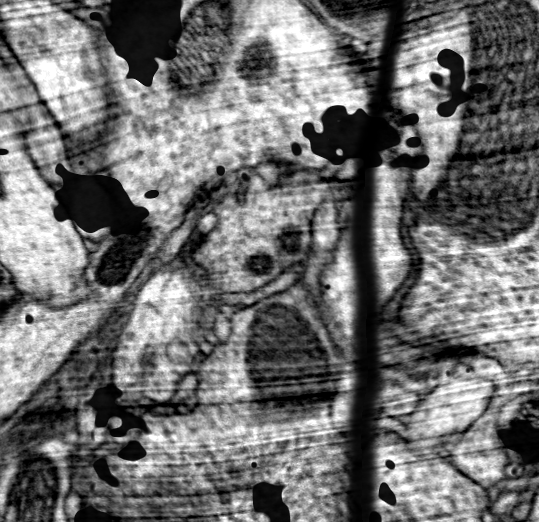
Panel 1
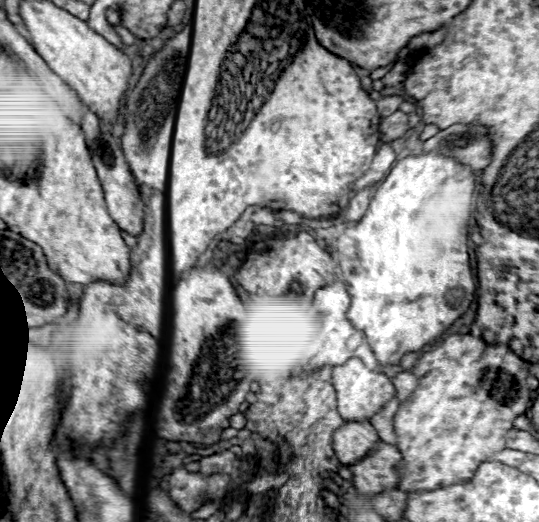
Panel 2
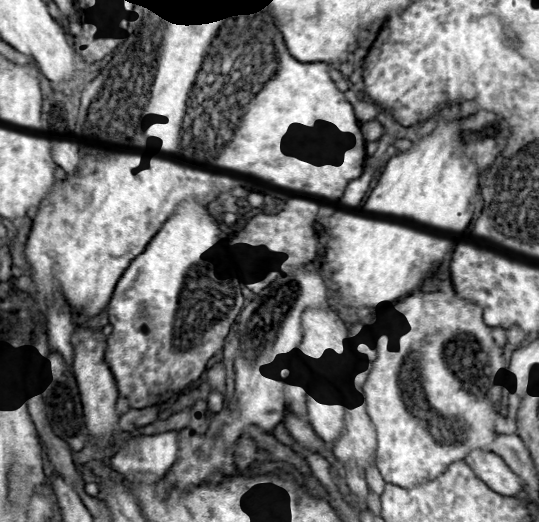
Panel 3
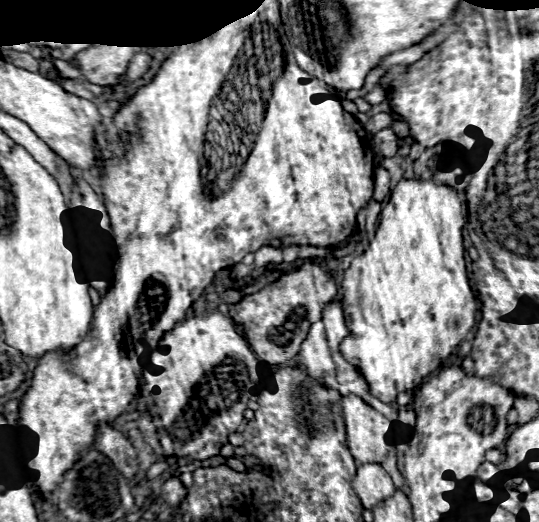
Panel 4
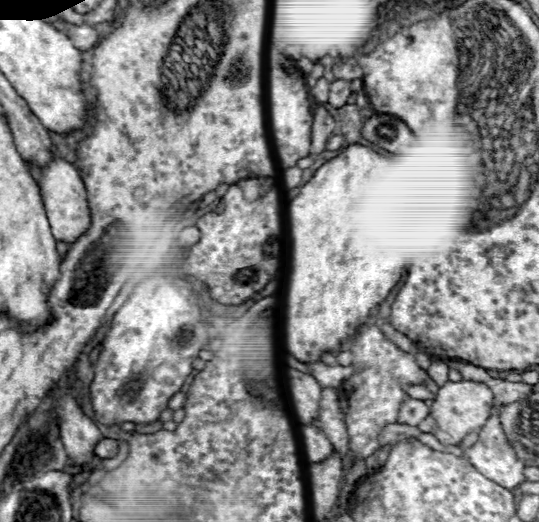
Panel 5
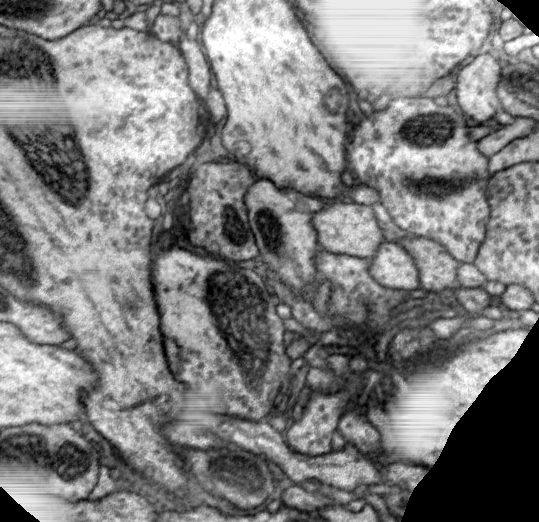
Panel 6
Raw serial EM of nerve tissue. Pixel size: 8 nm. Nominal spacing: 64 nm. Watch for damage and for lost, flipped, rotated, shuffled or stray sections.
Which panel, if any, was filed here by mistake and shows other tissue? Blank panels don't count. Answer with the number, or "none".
none

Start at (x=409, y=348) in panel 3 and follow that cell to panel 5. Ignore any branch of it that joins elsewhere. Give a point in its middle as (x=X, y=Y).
(x=371, y=399)

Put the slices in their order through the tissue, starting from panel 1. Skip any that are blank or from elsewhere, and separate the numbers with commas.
1, 5, 4, 2, 6, 3

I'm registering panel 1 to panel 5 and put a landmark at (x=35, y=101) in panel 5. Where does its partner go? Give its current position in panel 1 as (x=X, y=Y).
(x=45, y=86)

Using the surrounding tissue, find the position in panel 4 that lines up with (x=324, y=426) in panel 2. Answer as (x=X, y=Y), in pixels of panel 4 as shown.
(x=336, y=458)

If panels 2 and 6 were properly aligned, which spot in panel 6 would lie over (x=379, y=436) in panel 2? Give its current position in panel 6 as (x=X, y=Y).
(x=412, y=244)

